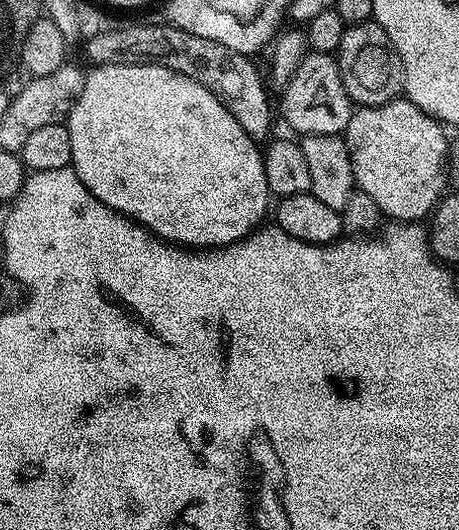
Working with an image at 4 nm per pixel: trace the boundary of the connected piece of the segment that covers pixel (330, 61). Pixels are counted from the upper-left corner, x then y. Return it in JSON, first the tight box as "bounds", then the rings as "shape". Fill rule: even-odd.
{"bounds":[281,52,353,136],"shape":[[[311,52],[297,66],[297,74],[281,94],[283,100],[283,120],[303,136],[329,134],[337,136],[346,133],[347,123],[353,111],[353,102],[341,82],[338,59],[326,52]]]}

